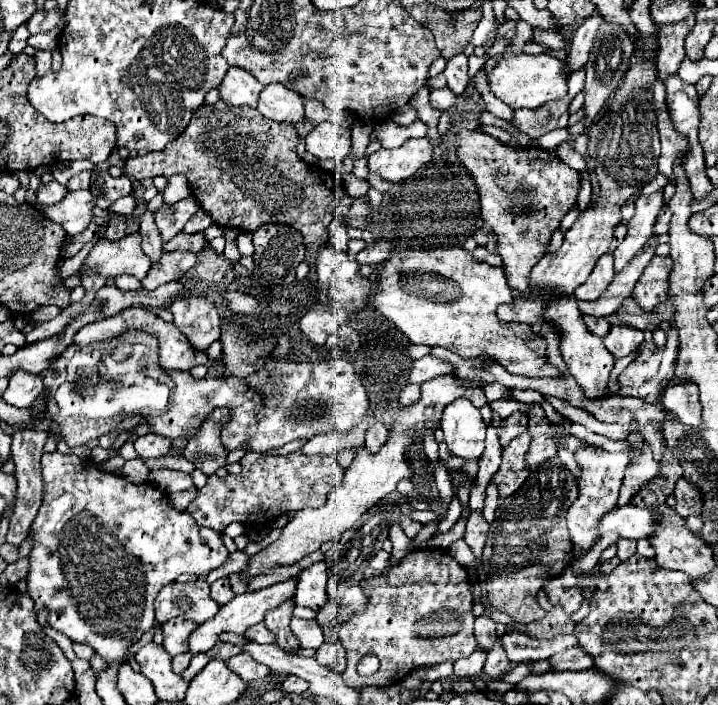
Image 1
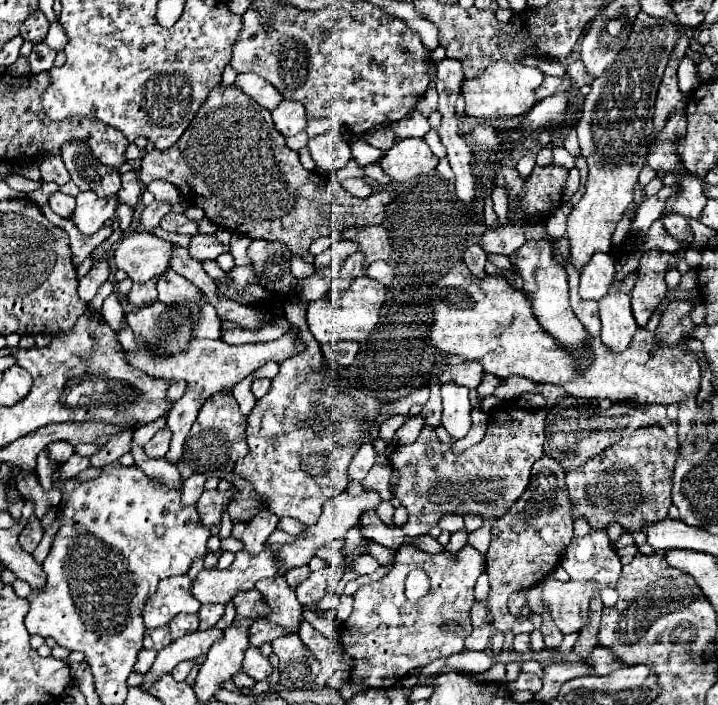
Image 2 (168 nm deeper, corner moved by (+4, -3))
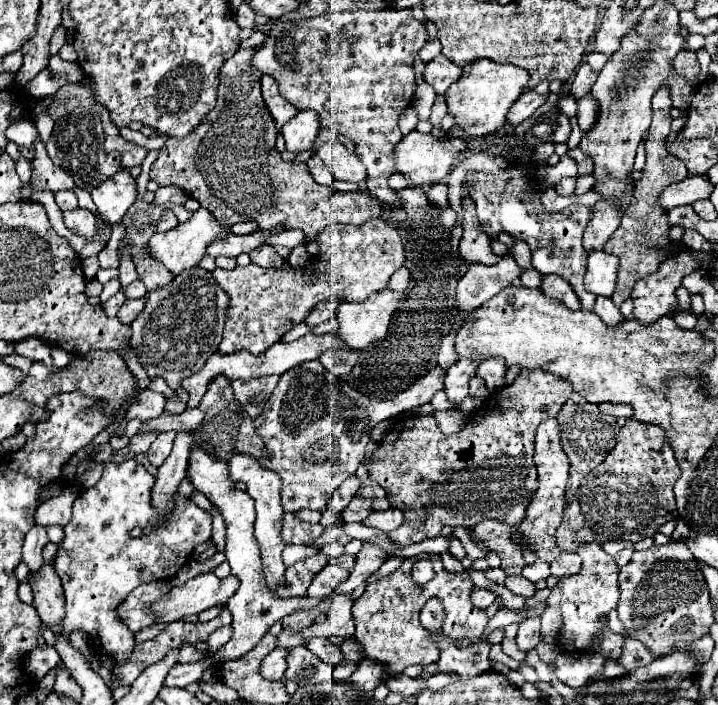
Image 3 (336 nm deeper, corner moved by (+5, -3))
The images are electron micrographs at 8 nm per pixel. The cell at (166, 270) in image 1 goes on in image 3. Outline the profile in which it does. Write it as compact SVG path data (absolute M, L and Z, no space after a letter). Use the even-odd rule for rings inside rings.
M140 297L140 299L126 299L126 303L120 307L118 311L118 319L122 319L122 323L132 323L134 317L144 309L144 299L146 297Z

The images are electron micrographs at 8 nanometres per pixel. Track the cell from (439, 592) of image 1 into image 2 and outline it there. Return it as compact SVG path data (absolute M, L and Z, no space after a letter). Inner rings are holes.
M411 545L399 547L397 551L405 551L405 565L395 565L383 579L359 587L359 591L353 595L353 613L341 629L343 649L355 661L353 675L359 679L387 679L365 681L369 687L381 689L395 685L413 669L425 667L439 657L449 657L463 651L463 641L473 631L469 619L469 609L475 601L473 585L485 571L485 557L471 545L465 545L455 555L429 555ZM415 567L427 571L431 591L419 601L407 601L403 583L407 573ZM403 611L405 617L399 617Z

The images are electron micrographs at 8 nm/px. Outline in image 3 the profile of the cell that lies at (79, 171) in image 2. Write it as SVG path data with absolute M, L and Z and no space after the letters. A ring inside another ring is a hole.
M72 107L68 109L60 119L56 119L54 127L54 137L46 143L46 151L52 159L54 165L64 169L76 183L76 187L84 191L96 189L100 183L116 175L120 171L120 155L118 153L104 153L104 135L102 135L102 125L100 117L92 107Z

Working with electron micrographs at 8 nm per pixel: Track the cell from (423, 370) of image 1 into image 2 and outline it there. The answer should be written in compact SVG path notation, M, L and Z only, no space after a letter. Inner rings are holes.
M465 361L463 365L447 365L447 367L433 367L429 377L439 375L441 383L443 381L455 381L457 385L465 385L469 389L479 387L479 383L485 377L485 371L479 361Z

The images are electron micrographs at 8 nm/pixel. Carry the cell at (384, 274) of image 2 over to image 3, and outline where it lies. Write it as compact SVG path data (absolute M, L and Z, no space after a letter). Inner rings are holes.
M402 267L402 269L398 269L392 277L390 277L390 281L388 281L388 287L390 289L396 289L396 291L404 291L406 287L408 287L408 269L406 267Z

